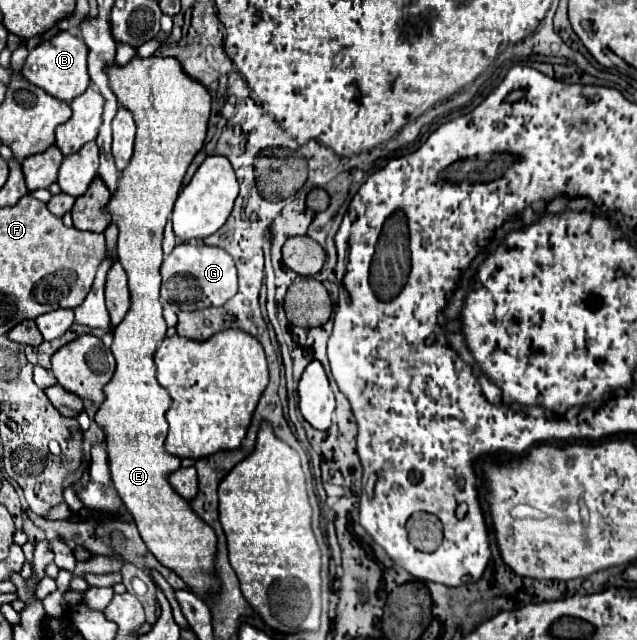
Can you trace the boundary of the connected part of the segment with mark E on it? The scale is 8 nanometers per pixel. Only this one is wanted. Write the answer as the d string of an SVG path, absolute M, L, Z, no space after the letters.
M134 57L124 67L110 67L108 71L110 89L126 107L136 121L136 145L134 145L134 157L124 173L120 173L118 191L108 203L108 211L112 213L112 219L116 215L116 225L120 229L118 235L118 261L122 263L126 275L128 275L128 287L130 287L130 311L126 313L124 321L114 329L114 343L112 353L116 359L116 373L112 381L104 387L106 401L102 403L100 411L96 413L96 421L106 431L106 449L108 449L108 465L112 473L112 483L120 495L120 499L126 505L126 511L132 515L132 519L138 525L140 537L146 543L148 551L170 571L174 571L188 589L202 597L212 599L220 593L220 579L216 575L214 557L216 557L216 533L214 529L204 523L194 509L190 507L190 501L182 499L168 483L170 473L180 469L180 459L170 455L164 449L164 439L168 431L166 411L170 407L170 395L166 395L166 389L160 387L156 381L156 363L154 353L162 339L166 337L166 323L162 317L162 303L160 303L160 265L162 265L162 231L168 221L168 215L172 213L174 201L178 197L184 173L194 159L194 155L202 149L204 137L206 137L206 125L210 117L210 95L208 91L194 79L190 79L180 63L172 57L148 57L138 59Z

